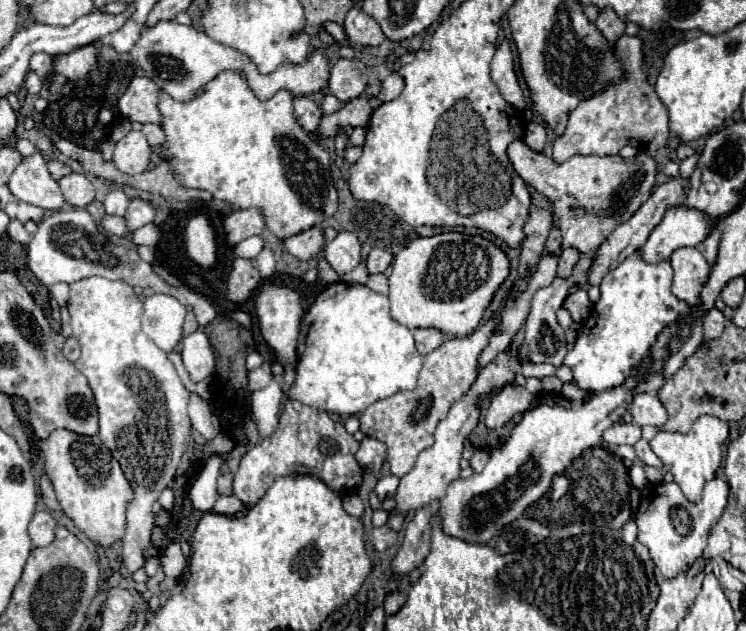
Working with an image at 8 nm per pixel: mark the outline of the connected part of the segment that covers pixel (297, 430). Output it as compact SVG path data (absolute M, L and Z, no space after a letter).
M287 400L285 410L279 420L279 430L257 442L241 460L239 470L235 472L233 494L243 500L245 506L255 506L275 478L307 472L321 478L333 492L343 488L353 488L361 484L363 470L355 462L355 452L359 450L357 440L343 428L341 422L333 422L327 412L309 408L297 400Z

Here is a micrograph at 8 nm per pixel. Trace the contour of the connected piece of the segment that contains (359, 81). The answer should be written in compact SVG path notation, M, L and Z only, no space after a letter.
M339 58L329 74L329 92L337 96L341 102L357 98L367 88L367 68L361 60L345 60Z

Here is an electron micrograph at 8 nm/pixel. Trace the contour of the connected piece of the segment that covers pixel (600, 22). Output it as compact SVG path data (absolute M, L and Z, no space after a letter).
M605 8L599 12L595 26L599 28L599 32L607 42L615 42L625 32L625 22L611 8Z

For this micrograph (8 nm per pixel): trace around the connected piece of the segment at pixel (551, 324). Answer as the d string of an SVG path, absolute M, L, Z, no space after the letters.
M581 256L581 260L577 262L571 278L567 278L567 280L555 278L551 282L551 286L541 288L541 290L535 292L535 296L531 300L531 312L529 312L527 322L525 322L525 338L523 338L523 344L519 348L519 354L525 360L535 362L535 364L537 362L547 362L547 364L553 364L553 366L561 366L563 364L563 356L567 354L567 342L565 342L563 328L555 320L555 312L561 308L561 304L563 304L563 300L567 296L569 286L573 286L573 284L585 284L587 282L587 268L589 266L591 266L591 258Z

